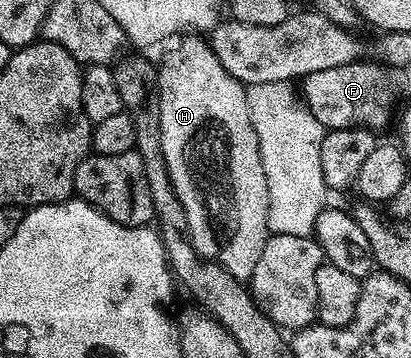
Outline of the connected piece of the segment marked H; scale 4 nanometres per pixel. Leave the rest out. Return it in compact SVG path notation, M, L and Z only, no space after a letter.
M187 36L180 42L183 43L163 63L160 61L157 66L159 107L161 108L161 148L165 152L165 164L167 165L173 188L185 208L186 231L193 248L202 258L208 258L211 262L217 263L221 268L225 268L225 272L229 272L235 278L247 280L250 279L253 268L257 268L257 260L261 260L261 252L265 248L269 237L267 229L267 221L269 220L269 184L265 180L265 168L261 164L257 132L253 128L253 120L249 116L247 87L233 76L229 76L229 72L225 72L225 68L217 60L211 43L206 37Z

